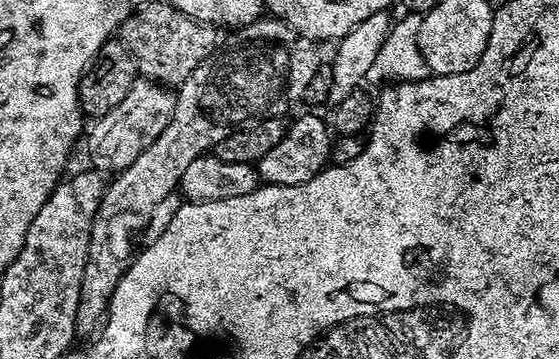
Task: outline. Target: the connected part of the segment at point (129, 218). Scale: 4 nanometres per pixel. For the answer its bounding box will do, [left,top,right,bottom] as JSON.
[78,20,319,335]

